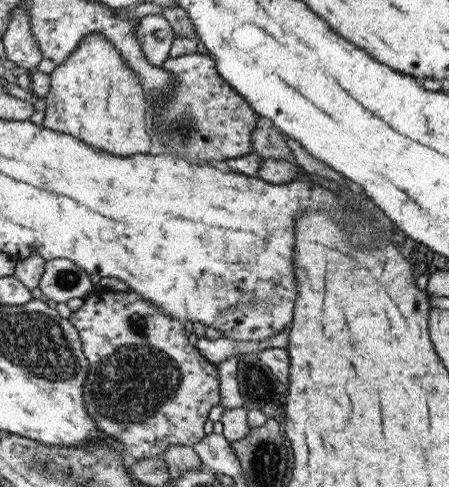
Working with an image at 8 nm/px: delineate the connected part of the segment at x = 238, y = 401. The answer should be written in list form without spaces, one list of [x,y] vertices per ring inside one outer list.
[[[234,354],[219,365],[219,394],[221,406],[226,410],[244,407],[244,399],[239,391],[237,380],[238,354]]]

